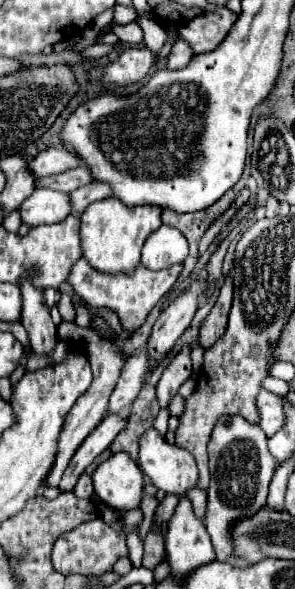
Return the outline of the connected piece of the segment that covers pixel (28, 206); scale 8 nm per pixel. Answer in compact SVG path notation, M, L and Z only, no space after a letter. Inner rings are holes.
M35 190L21 206L21 222L35 228L41 224L55 224L69 216L69 196L53 190Z

